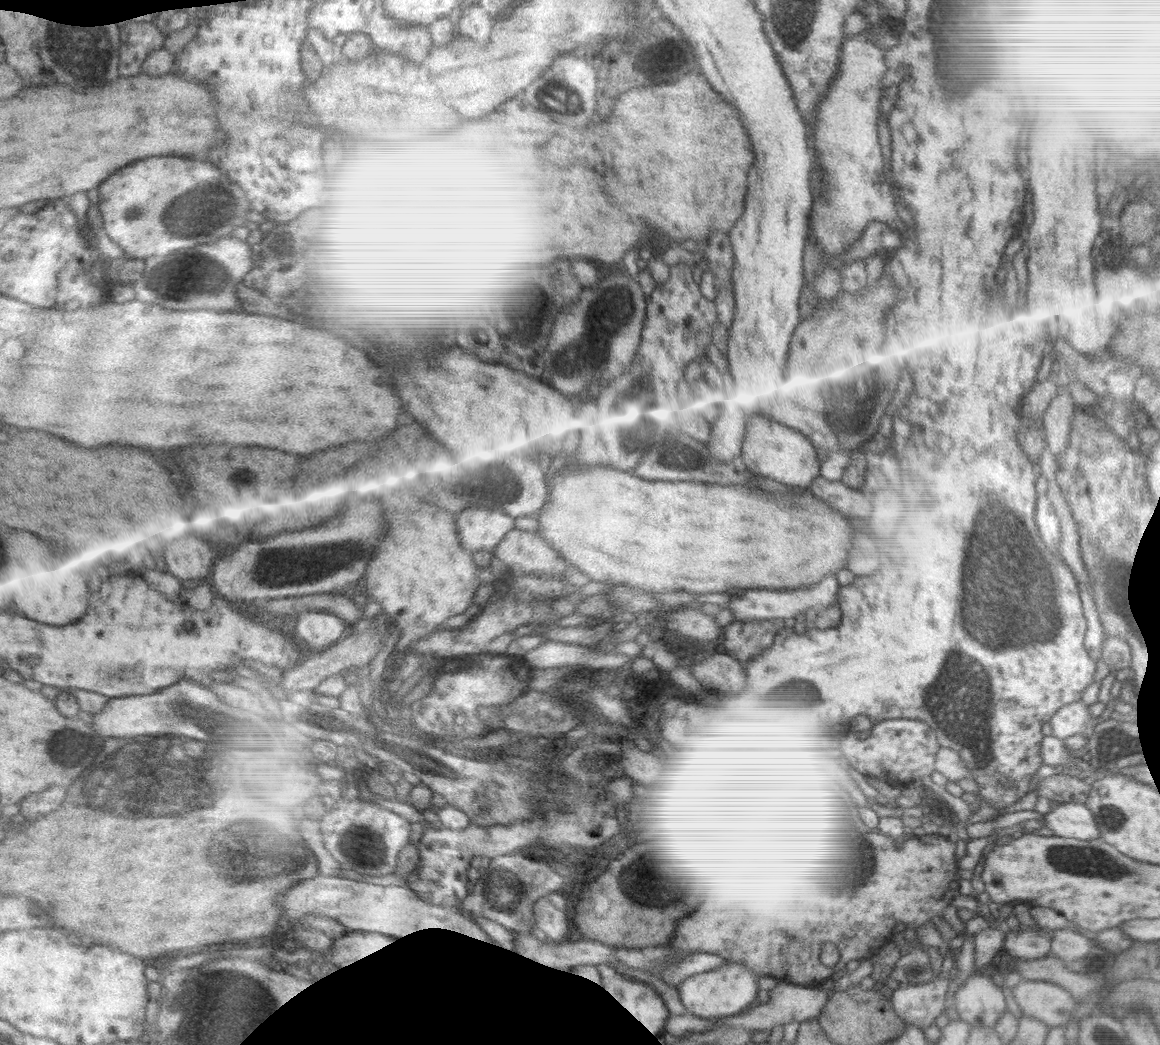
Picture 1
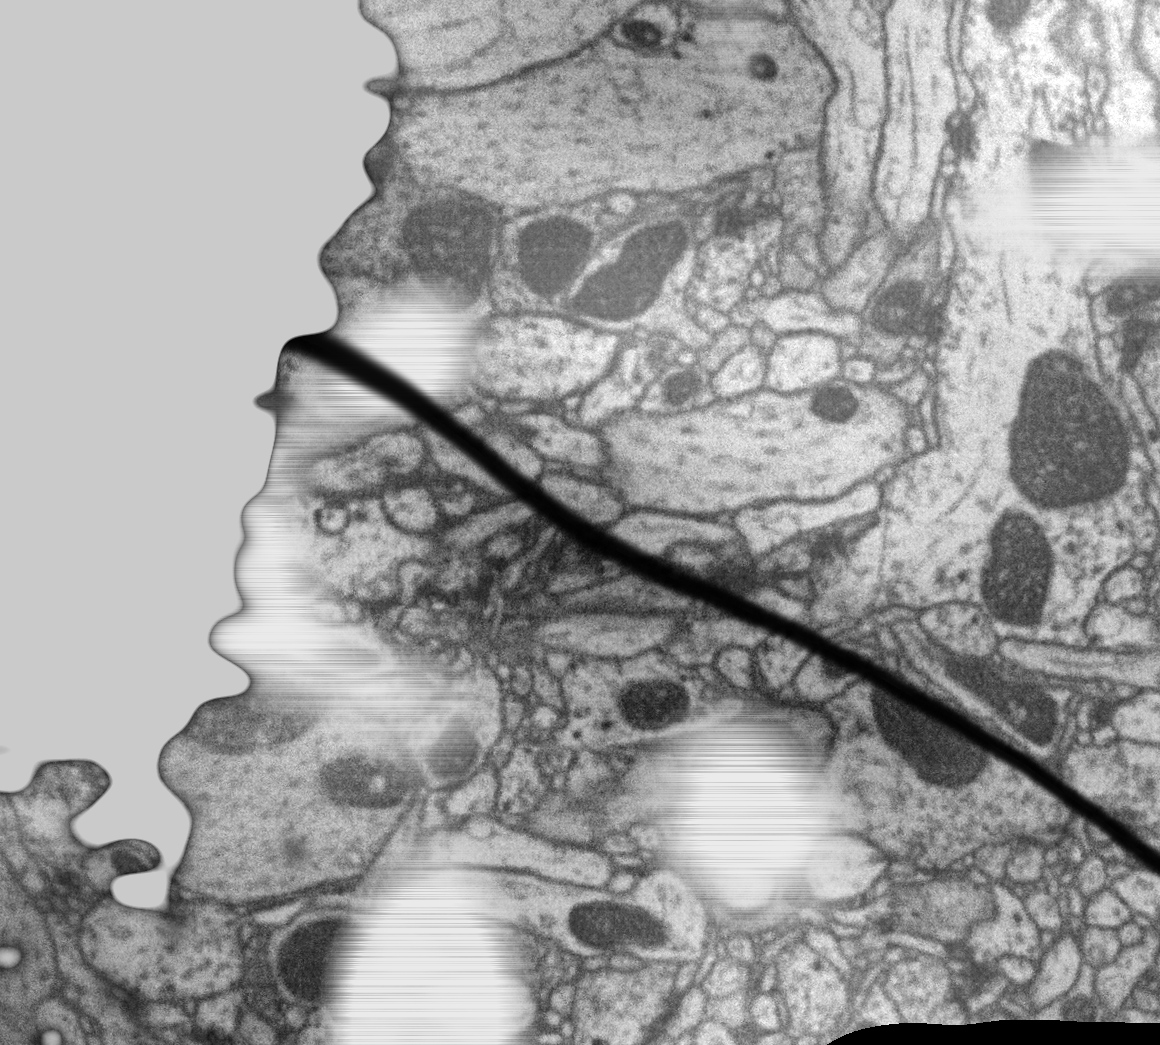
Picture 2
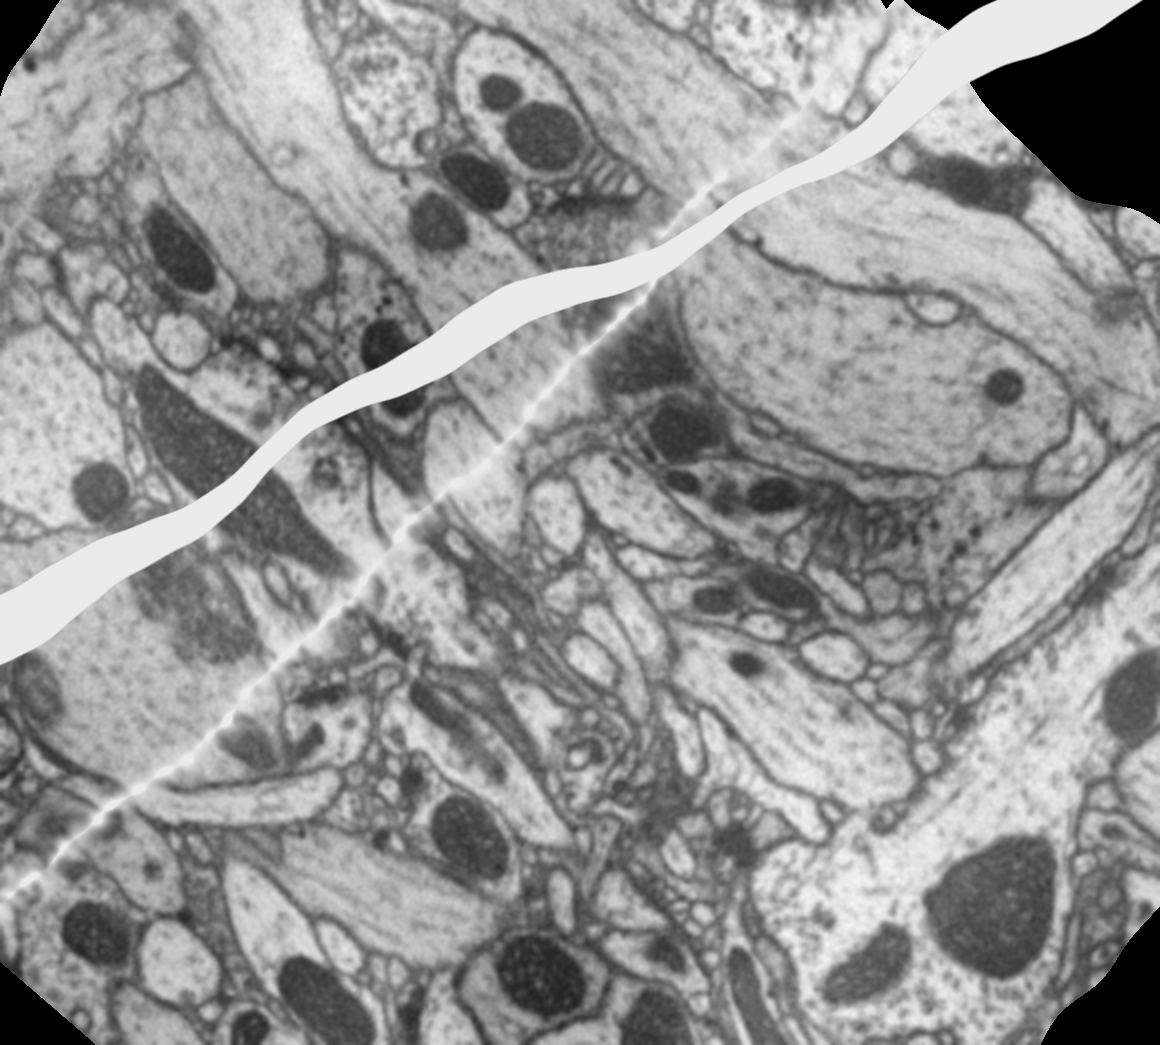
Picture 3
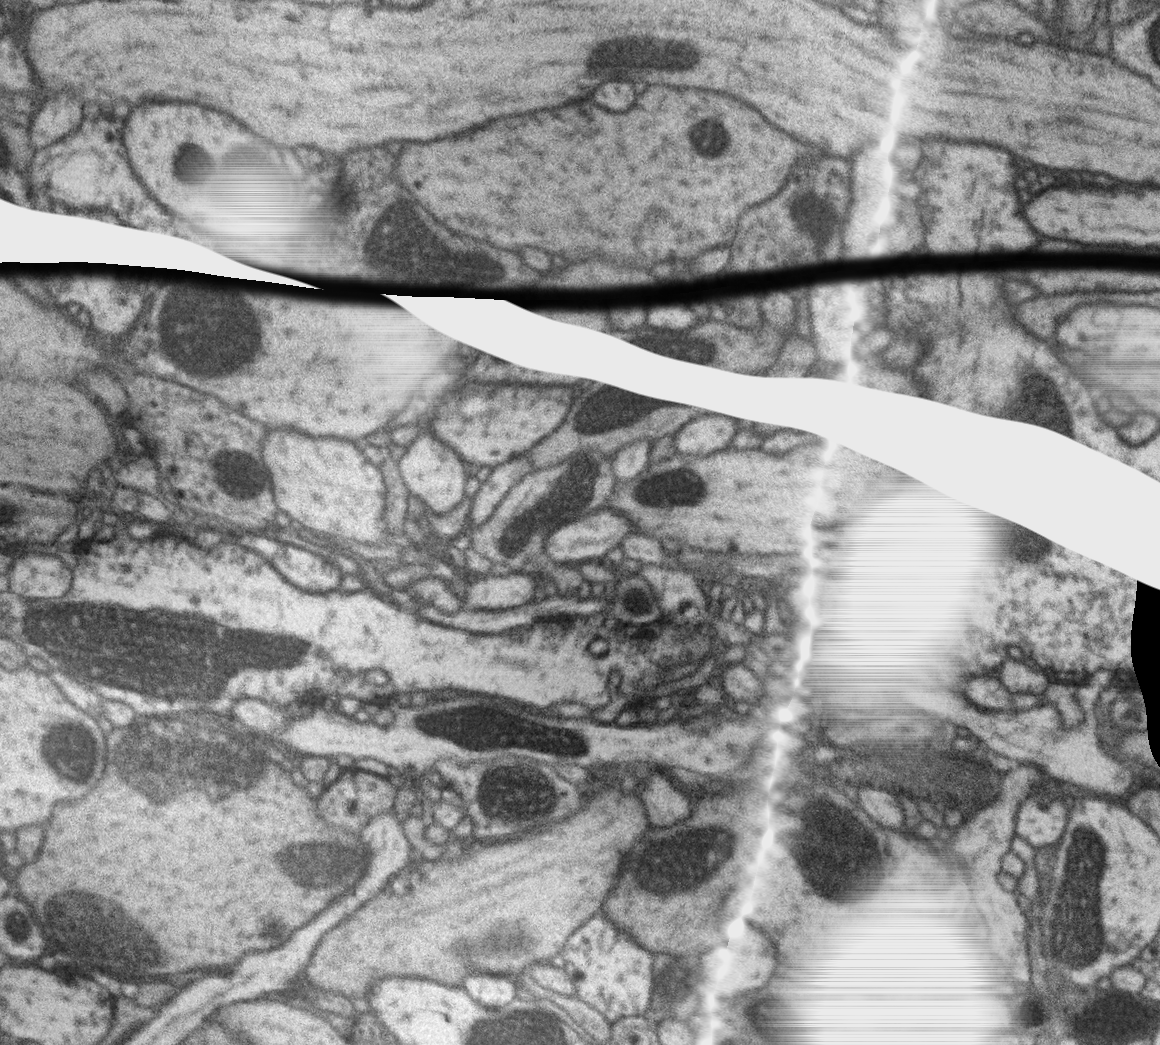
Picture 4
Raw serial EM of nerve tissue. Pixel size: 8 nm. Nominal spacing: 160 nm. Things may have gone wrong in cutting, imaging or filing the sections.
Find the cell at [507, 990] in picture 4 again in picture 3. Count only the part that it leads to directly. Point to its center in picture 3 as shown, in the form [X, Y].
[343, 953]

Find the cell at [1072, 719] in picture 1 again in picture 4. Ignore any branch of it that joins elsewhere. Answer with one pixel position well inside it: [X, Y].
[1015, 676]

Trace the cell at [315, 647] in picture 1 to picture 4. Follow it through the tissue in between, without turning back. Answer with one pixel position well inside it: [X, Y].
[313, 573]

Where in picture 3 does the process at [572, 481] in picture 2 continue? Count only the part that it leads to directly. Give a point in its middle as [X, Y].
[597, 622]

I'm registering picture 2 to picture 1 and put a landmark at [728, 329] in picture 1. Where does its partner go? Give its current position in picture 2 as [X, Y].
[799, 239]

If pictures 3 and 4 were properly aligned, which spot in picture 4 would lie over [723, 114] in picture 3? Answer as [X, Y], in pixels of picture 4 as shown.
[349, 48]

